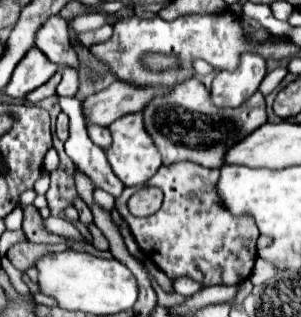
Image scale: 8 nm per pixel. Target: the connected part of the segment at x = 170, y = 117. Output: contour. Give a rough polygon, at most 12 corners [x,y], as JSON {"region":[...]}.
{"region":[[192,76],[144,118],[164,164],[222,168],[266,122],[262,92],[218,108]]}

